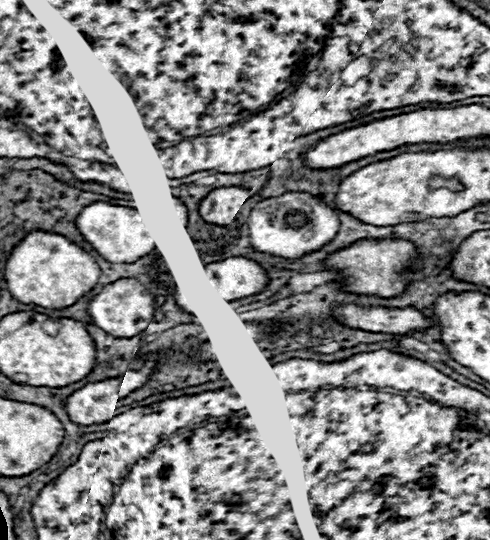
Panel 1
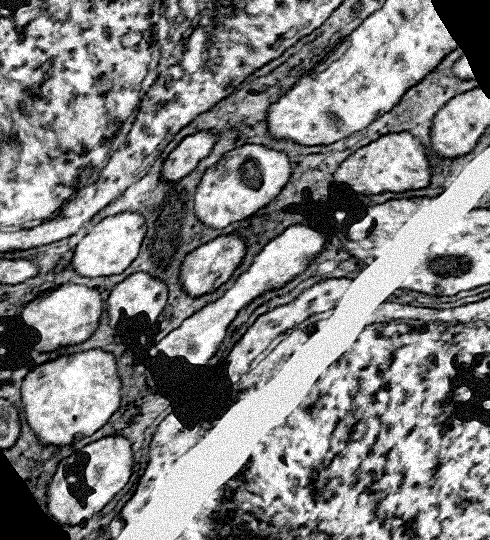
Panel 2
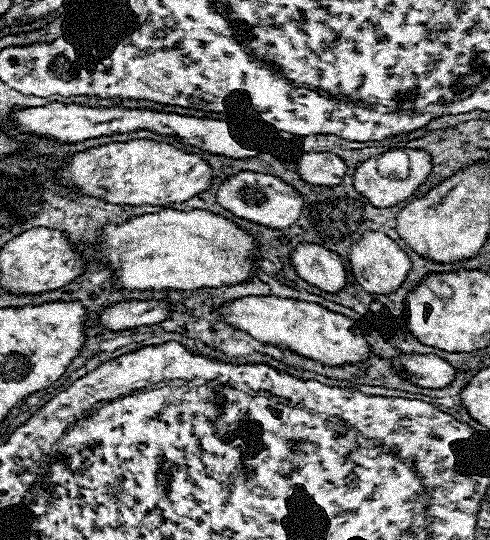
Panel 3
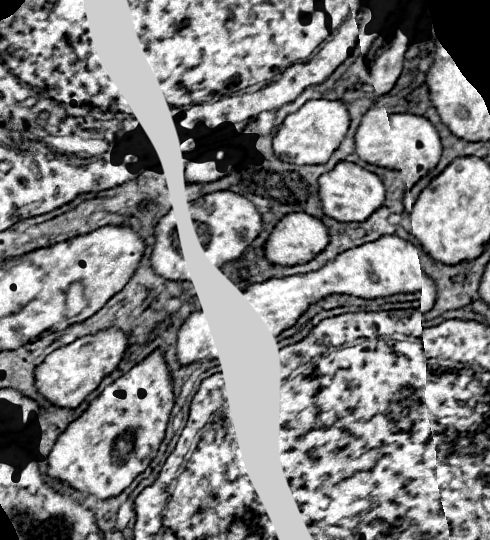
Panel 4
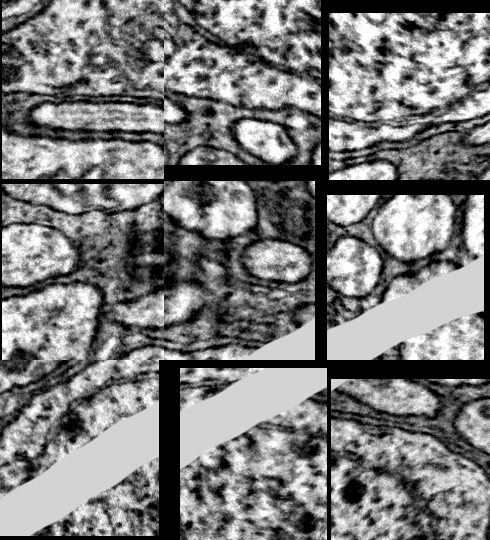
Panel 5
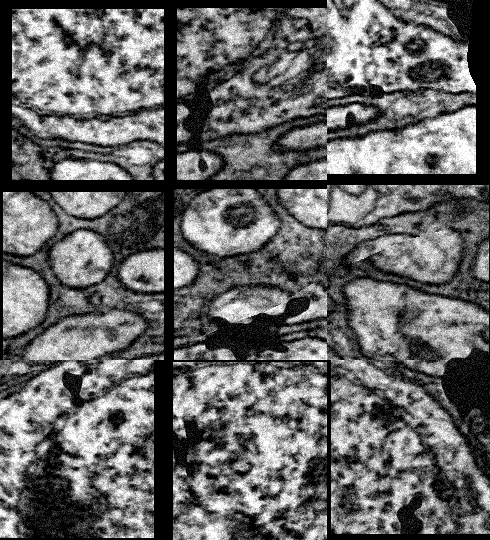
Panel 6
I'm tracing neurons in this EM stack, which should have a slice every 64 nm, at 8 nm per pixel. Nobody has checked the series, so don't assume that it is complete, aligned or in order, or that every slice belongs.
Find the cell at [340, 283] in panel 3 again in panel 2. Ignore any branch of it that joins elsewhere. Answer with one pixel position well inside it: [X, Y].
[207, 268]

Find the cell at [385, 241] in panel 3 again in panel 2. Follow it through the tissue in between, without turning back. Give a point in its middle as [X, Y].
[135, 303]

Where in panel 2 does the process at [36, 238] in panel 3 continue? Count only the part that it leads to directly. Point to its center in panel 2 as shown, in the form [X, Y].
[397, 163]

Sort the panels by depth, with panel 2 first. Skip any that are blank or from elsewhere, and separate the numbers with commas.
2, 4, 6, 5, 1, 3

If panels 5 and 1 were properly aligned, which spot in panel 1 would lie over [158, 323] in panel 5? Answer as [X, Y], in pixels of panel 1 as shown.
[372, 326]

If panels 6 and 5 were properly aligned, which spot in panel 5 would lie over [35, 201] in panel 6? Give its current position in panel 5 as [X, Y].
[392, 205]

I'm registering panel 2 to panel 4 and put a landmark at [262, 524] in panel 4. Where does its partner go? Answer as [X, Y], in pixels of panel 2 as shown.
[445, 424]

